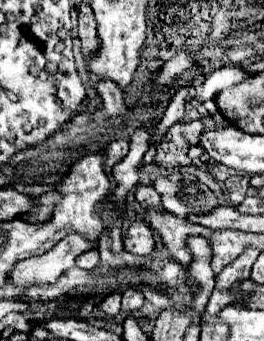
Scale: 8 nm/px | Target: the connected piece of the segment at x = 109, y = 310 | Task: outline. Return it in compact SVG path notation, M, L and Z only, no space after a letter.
M110 294L110 296L106 296L102 302L100 302L100 312L104 314L104 316L100 316L100 318L114 318L114 316L118 316L118 312L120 312L120 294Z

